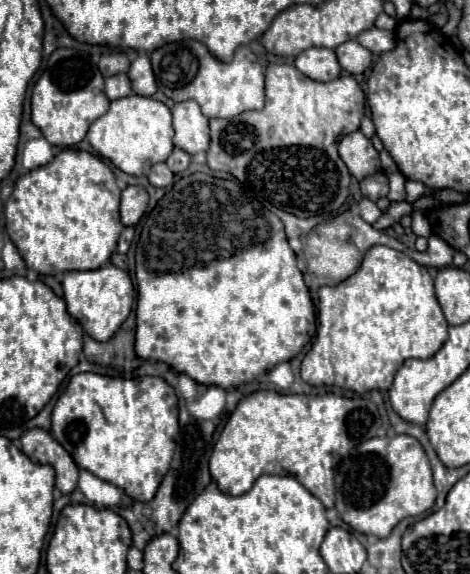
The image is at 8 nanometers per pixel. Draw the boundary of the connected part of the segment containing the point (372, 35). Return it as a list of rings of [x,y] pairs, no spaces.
[[[368,28],[356,38],[364,48],[368,48],[372,54],[382,54],[394,48],[394,32],[380,30],[380,28]]]

